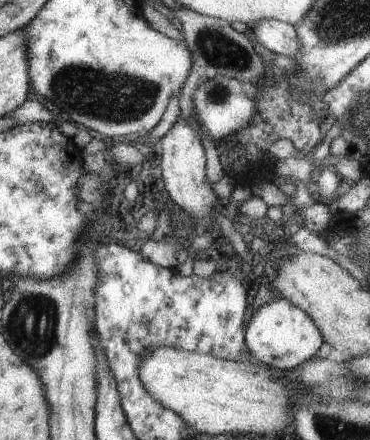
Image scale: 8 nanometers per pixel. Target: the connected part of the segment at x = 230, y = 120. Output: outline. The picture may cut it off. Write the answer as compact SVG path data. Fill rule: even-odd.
M218 74L216 77L204 80L195 89L193 95L195 117L199 122L197 126L202 132L209 134L214 141L220 141L228 137L228 135L242 129L252 121L255 114L257 93L256 85L235 77Z

